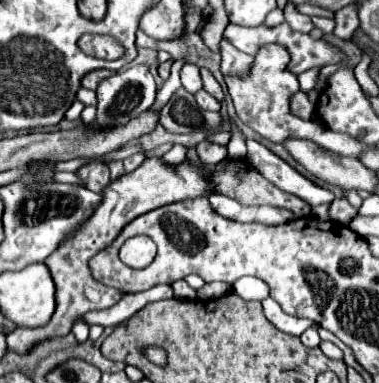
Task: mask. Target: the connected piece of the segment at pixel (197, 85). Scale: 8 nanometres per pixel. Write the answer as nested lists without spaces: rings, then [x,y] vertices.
[[[185,63],[181,69],[181,83],[189,93],[197,93],[203,85],[201,85],[201,77],[199,77],[199,67],[193,63]]]

